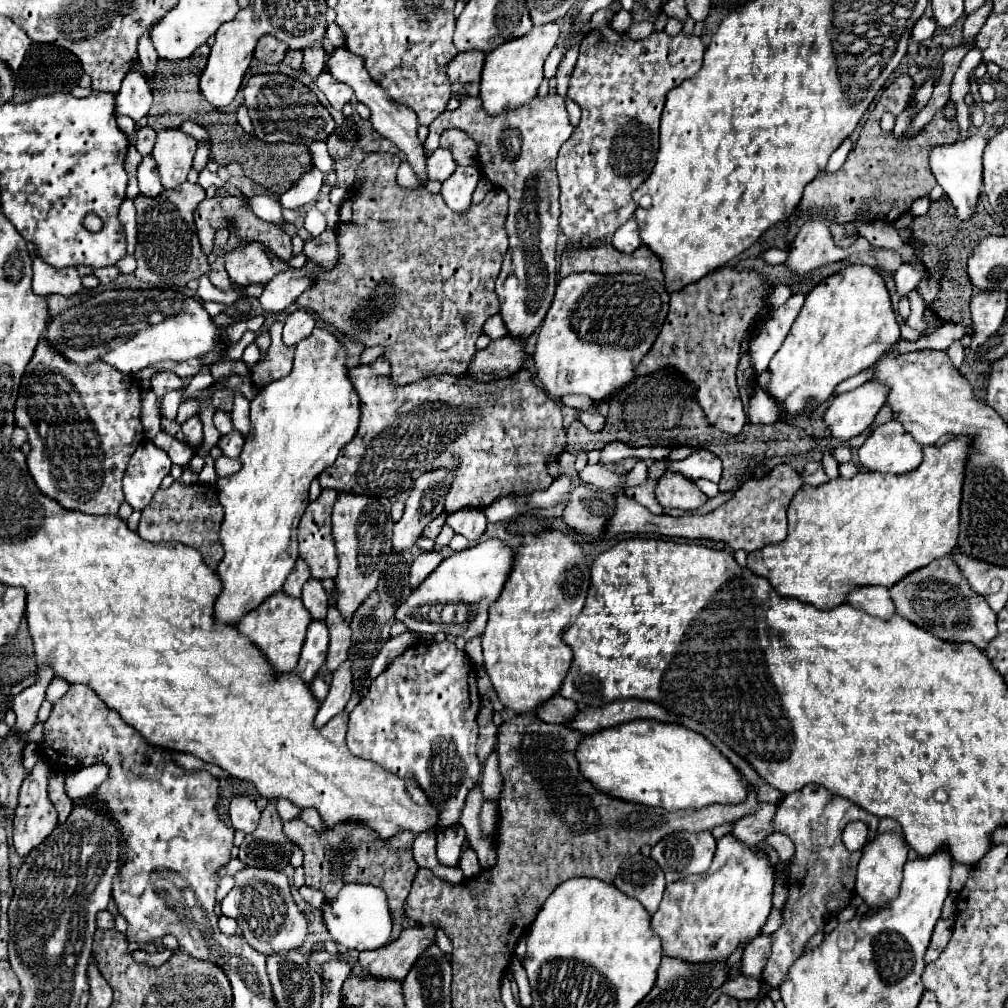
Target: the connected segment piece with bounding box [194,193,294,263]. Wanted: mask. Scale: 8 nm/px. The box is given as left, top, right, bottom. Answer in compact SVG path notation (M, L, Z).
M216 195L212 199L204 199L196 211L194 211L194 223L196 223L196 231L198 231L198 237L200 237L200 245L206 253L210 253L210 247L214 243L214 235L220 227L228 227L232 233L238 235L240 241L244 243L250 243L250 241L258 241L258 243L264 243L276 257L280 257L282 261L290 261L294 257L292 253L292 243L290 243L290 235L284 233L278 225L274 223L266 223L262 219L258 219L248 203L246 197L242 195Z

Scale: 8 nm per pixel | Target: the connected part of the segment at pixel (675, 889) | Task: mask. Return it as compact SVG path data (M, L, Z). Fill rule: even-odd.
M724 835L714 861L702 875L666 885L662 907L652 915L652 931L662 939L664 955L684 963L722 963L740 945L758 937L772 909L774 877L766 859L758 859L738 839Z

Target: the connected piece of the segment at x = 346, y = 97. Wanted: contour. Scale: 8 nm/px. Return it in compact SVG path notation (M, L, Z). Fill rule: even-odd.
M328 71L320 73L320 77L316 79L316 85L318 85L318 89L326 95L326 99L330 101L330 105L332 105L334 109L338 109L338 111L342 111L344 103L352 101L352 97L354 97L354 91L352 91L346 83L336 81Z

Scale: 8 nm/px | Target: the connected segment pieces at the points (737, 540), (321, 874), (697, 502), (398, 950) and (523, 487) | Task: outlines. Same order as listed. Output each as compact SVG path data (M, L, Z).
M776 465L764 477L750 477L744 485L718 509L708 515L686 515L686 517L670 517L670 515L654 515L634 499L626 497L622 491L614 493L614 515L606 523L604 531L598 535L600 539L610 539L618 533L658 533L666 537L686 537L686 539L714 539L724 541L734 551L744 549L752 553L766 545L774 545L786 539L788 523L786 511L794 493L802 487L800 473L796 473L790 465Z
M300 817L286 821L284 831L288 839L296 841L304 851L304 871L306 885L324 893L324 897L336 899L346 883L366 883L376 885L386 891L390 913L394 919L406 919L404 903L410 891L410 883L418 869L412 857L412 831L402 831L392 839L378 839L378 833L360 821L344 821L336 827L326 827L324 831L314 831Z
M666 471L660 477L656 497L662 507L676 507L688 511L694 511L708 501L708 497L690 479L672 471Z
M430 925L406 929L396 941L382 947L382 951L362 951L358 957L362 975L402 983L422 947L434 941L434 931L436 927Z
M378 357L376 363L350 369L348 377L360 397L360 427L354 439L340 451L336 463L320 473L318 483L322 489L330 487L340 493L392 497L400 491L412 489L420 475L446 467L448 471L454 471L454 481L448 489L444 509L458 511L462 507L484 509L504 495L530 493L546 489L552 483L552 477L546 471L546 459L562 453L566 447L566 431L562 427L560 407L536 385L534 375L528 369L504 379L494 379L492 383L478 381L470 375L446 373L440 377L440 381L444 379L442 385L438 381L416 381L414 385L396 387L390 381L386 359Z

